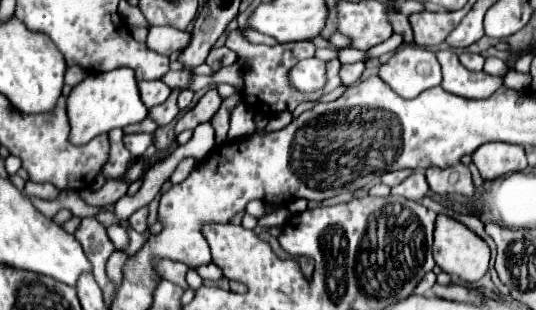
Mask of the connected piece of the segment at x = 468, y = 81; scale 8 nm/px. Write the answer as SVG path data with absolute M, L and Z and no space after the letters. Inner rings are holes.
M450 49L436 51L438 63L442 65L442 89L466 99L486 99L502 85L502 77L492 77L484 71L468 71L458 55Z

